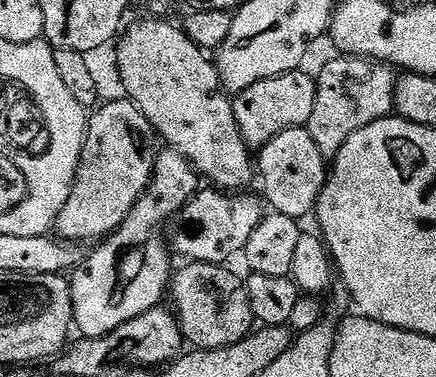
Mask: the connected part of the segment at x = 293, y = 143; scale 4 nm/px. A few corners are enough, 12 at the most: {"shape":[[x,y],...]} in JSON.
{"shape":[[306,127],[257,153],[266,204],[312,216],[328,172]]}

